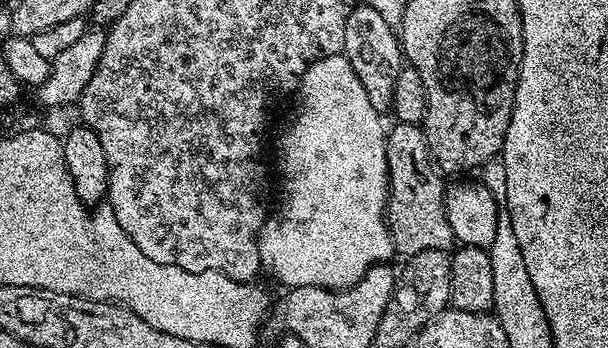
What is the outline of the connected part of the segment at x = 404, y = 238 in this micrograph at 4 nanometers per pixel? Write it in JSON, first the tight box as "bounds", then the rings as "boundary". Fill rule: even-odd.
{"bounds":[386,121,456,256],"boundary":[[[400,121],[393,125],[386,135],[386,168],[390,175],[386,227],[394,245],[394,254],[409,256],[425,250],[449,251],[456,239],[446,215],[447,183],[442,182],[443,175],[431,159],[421,125]]]}

